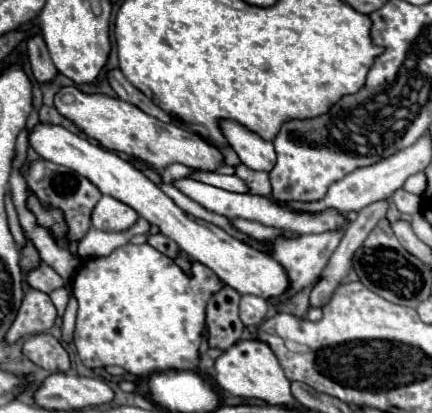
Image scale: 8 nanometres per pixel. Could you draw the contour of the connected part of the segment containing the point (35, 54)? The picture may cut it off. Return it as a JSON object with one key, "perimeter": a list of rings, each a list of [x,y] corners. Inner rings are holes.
{"perimeter":[[[32,35],[28,39],[28,57],[30,57],[30,67],[32,67],[32,75],[38,83],[48,83],[54,79],[54,75],[58,73],[50,55],[48,55],[48,49],[46,49],[46,43],[42,39],[42,35]]]}

